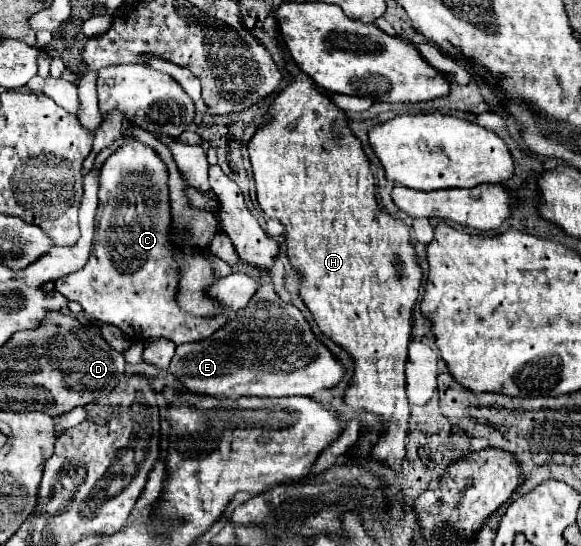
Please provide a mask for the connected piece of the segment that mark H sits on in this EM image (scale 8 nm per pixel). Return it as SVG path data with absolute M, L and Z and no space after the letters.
M287 50L285 58L293 82L273 100L273 106L269 108L271 118L249 142L257 204L269 218L277 218L285 226L285 254L301 276L299 296L313 314L321 334L341 346L355 364L353 378L343 394L345 404L385 416L383 430L373 442L369 458L395 472L401 472L407 454L405 446L411 418L405 392L405 364L409 358L407 348L411 340L413 308L421 286L419 278L423 278L421 268L409 242L409 228L393 216L383 214L377 204L377 186L371 164L361 148L361 142L347 128L343 110L339 110L329 100L327 92L319 90L313 80L291 62Z

